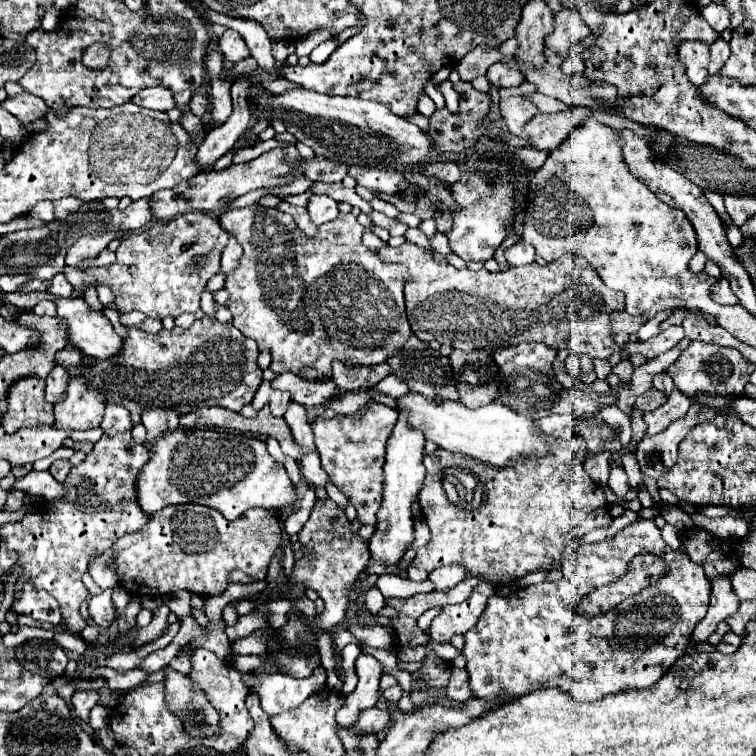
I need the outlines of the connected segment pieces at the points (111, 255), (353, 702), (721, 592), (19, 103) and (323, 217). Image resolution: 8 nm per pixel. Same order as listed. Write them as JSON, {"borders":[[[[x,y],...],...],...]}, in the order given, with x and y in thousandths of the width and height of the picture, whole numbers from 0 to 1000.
{"borders":[[[[138,329],[135,333],[132,333],[132,339],[130,339],[127,343],[118,345],[115,351],[112,351],[112,345],[108,345],[103,353],[114,353],[114,352],[143,352],[148,349],[153,344],[152,333],[146,332],[144,329]]],[[[474,866],[471,872],[471,893],[474,909],[460,919],[458,933],[444,943],[444,954],[452,962],[463,962],[479,938],[495,935],[500,927],[500,906],[505,896],[505,877],[489,866]]],[[[950,763],[947,769],[942,769],[942,784],[939,784],[939,803],[934,816],[921,827],[918,837],[915,837],[915,851],[910,851],[910,858],[918,858],[921,853],[931,851],[944,832],[950,829],[952,821],[963,819],[968,811],[974,811],[979,792],[971,787],[966,766],[963,763]]],[[[37,120],[21,126],[21,128],[11,128],[3,142],[16,149],[21,157],[26,157],[29,163],[40,163],[48,160],[58,152],[58,147],[63,147],[63,139],[58,136],[58,131],[40,126]]],[[[413,258],[413,263],[407,266],[407,282],[418,298],[434,295],[444,290],[450,282],[447,266],[442,266],[439,261],[429,261],[429,258]]]]}

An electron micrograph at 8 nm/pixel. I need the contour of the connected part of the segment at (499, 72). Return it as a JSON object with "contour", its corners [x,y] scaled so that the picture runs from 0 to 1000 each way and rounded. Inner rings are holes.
{"contour":[[[672,83],[651,86],[643,102],[656,115],[688,115],[693,110],[693,99],[683,94],[683,86],[672,86]]]}

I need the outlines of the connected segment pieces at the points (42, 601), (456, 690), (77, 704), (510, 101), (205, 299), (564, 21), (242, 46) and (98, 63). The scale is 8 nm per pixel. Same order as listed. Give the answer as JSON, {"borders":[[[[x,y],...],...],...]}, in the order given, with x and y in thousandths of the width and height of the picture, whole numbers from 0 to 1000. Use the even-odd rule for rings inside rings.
{"borders":[[[[34,776],[32,787],[16,798],[16,808],[40,813],[53,821],[63,821],[69,827],[79,824],[79,806],[77,806],[74,795],[66,790],[66,784],[61,784],[61,782],[50,784],[42,776]]],[[[598,882],[595,901],[590,906],[590,919],[601,927],[616,927],[624,922],[624,914],[619,909],[619,890],[616,885],[603,885]]],[[[101,914],[95,919],[95,938],[111,954],[116,954],[116,943],[127,930],[130,930],[130,917],[127,914]]],[[[693,128],[664,131],[661,134],[661,147],[664,147],[664,157],[669,160],[675,176],[680,176],[680,179],[690,179],[690,168],[712,149],[709,139],[704,139]]],[[[272,382],[272,385],[267,388],[265,405],[267,411],[270,411],[270,417],[275,417],[275,419],[280,419],[280,422],[286,422],[286,406],[283,406],[283,401],[282,389]]],[[[741,12],[733,22],[733,41],[720,52],[722,62],[733,70],[751,70],[757,60],[762,60],[765,54],[770,54],[772,49],[778,49],[780,41],[778,36],[767,28],[762,12]]],[[[299,38],[299,41],[296,41],[296,46],[288,52],[288,60],[291,60],[294,73],[296,73],[302,81],[307,81],[307,83],[320,81],[320,78],[325,78],[325,75],[331,73],[331,67],[328,67],[320,46],[312,44],[312,41],[307,41],[307,38]]],[[[116,60],[116,65],[111,65],[111,86],[116,86],[116,91],[135,91],[143,89],[143,60]]]]}

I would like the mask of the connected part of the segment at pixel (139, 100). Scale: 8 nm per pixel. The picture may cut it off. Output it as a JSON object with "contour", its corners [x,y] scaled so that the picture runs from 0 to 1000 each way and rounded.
{"contour":[[[196,115],[196,118],[188,118],[180,128],[175,128],[175,136],[193,144],[225,147],[230,144],[230,123],[217,115]]]}

